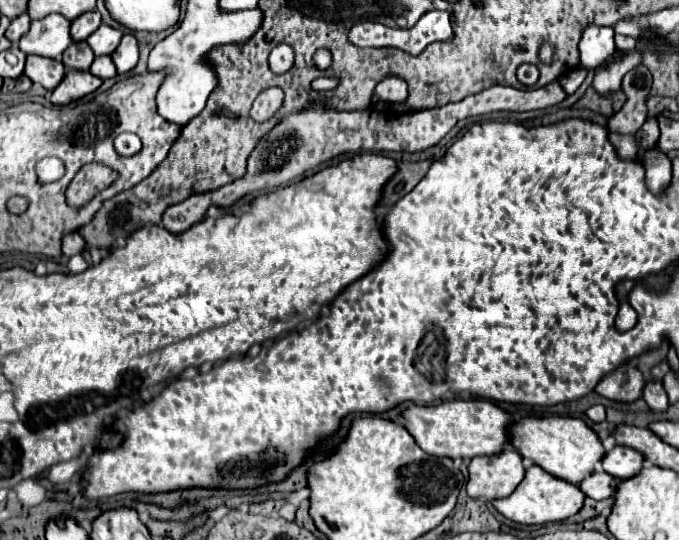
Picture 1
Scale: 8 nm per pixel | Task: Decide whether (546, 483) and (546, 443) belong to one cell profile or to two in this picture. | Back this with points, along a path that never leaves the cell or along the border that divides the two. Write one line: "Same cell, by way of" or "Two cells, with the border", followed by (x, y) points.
Two cells, with the border (528, 464), (537, 464), (546, 470), (548, 474), (579, 486)

